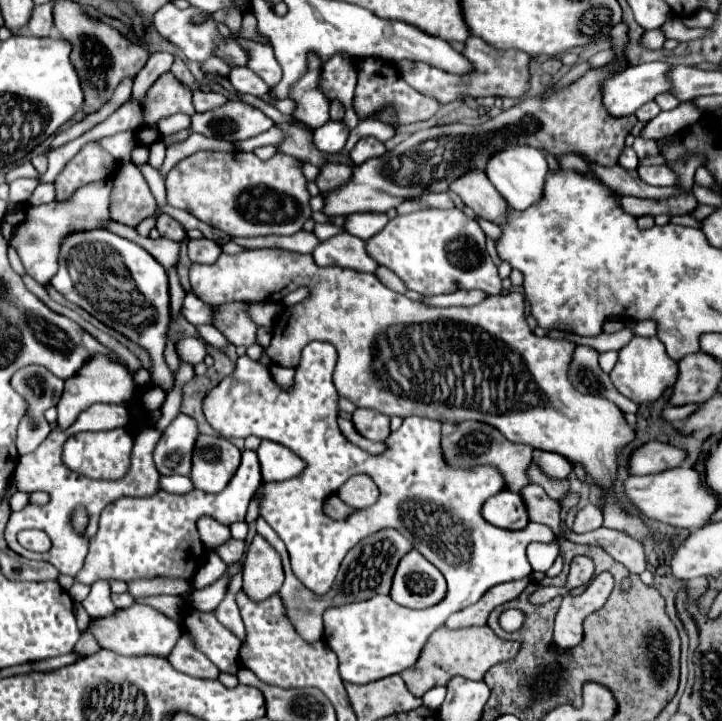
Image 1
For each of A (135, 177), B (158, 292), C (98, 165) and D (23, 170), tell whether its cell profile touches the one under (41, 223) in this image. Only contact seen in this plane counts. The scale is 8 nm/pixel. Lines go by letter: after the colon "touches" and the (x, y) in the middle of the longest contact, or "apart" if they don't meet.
A: touches (109, 199)
B: touches (59, 244)
C: touches (79, 188)
D: apart

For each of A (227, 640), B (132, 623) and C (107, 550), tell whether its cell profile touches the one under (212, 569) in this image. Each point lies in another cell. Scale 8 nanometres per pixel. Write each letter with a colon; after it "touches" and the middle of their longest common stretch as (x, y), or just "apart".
A: apart
B: apart
C: touches (200, 566)

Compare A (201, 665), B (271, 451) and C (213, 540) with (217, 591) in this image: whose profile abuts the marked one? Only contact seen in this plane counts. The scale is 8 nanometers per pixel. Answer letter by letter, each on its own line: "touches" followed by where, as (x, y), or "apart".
A: apart
B: apart
C: apart

